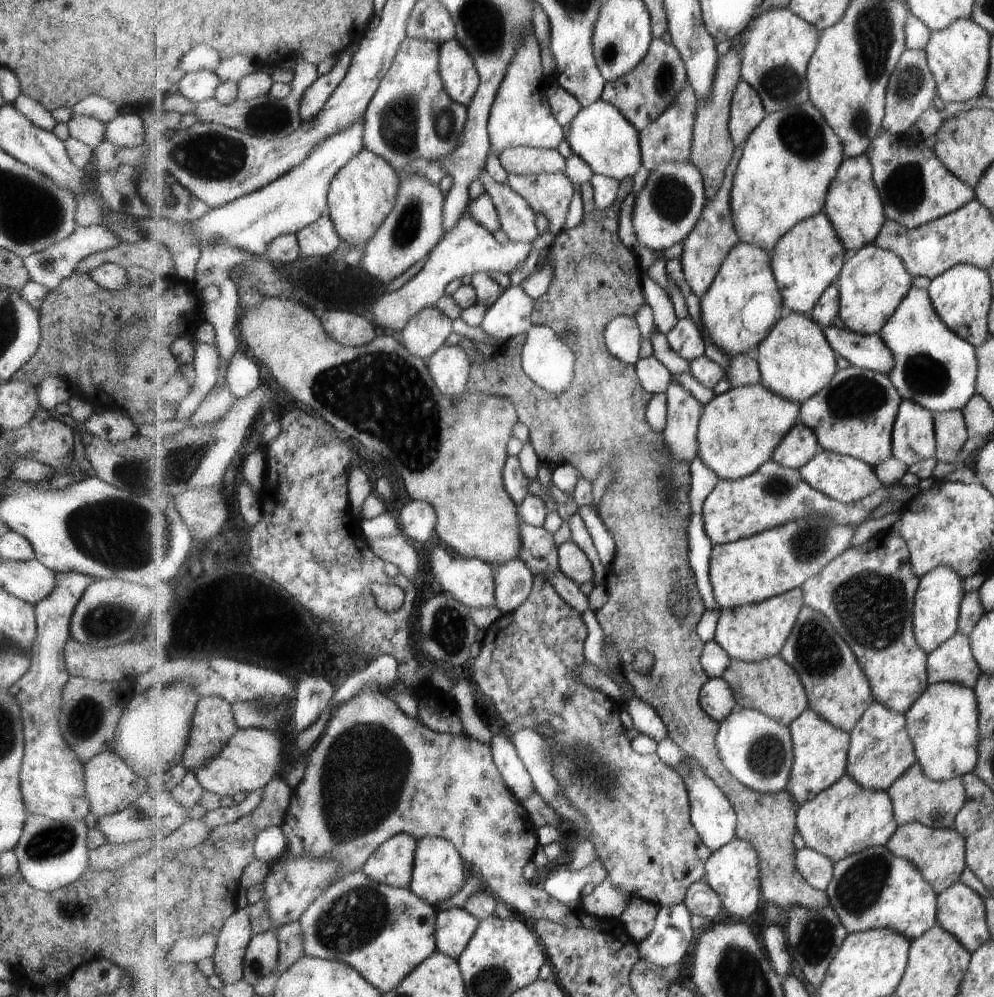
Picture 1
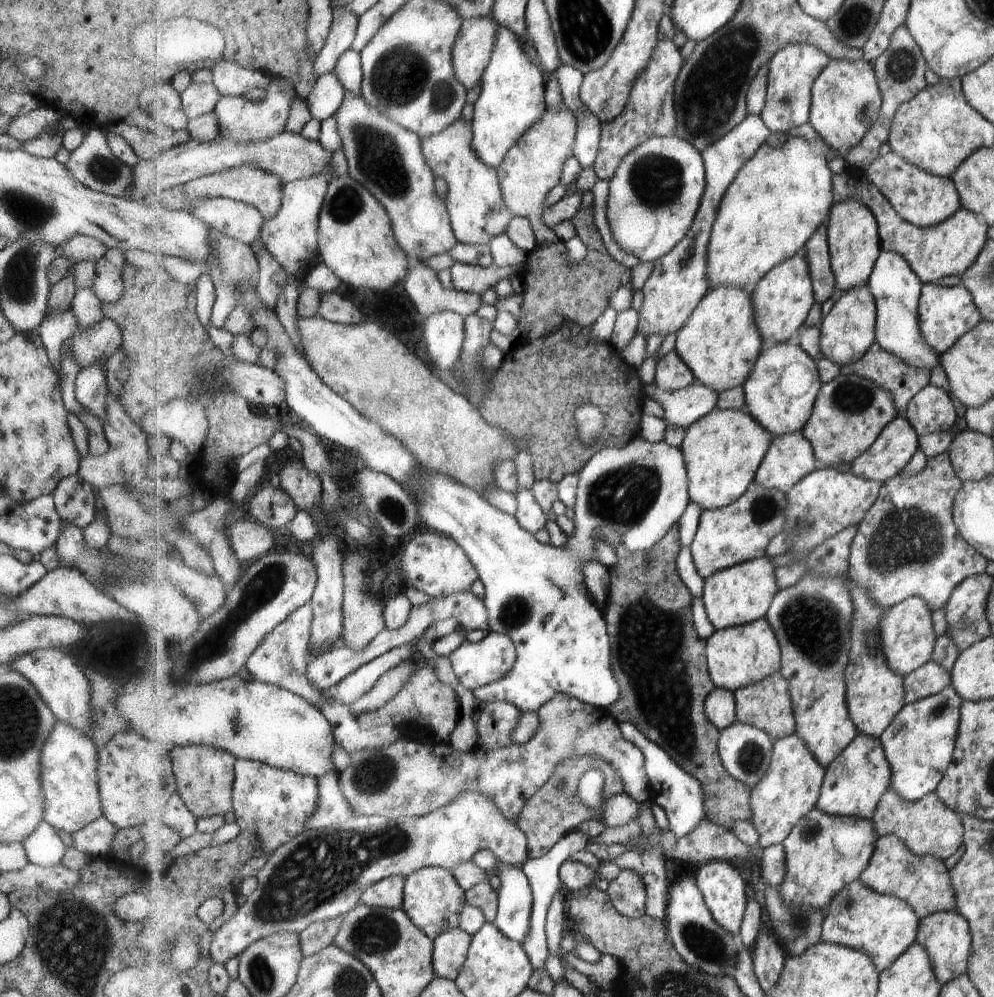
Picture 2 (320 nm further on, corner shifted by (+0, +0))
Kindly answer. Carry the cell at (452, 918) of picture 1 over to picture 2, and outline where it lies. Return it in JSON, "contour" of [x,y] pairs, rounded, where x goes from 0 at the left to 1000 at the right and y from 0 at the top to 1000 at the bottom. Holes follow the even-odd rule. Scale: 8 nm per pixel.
{"contour":[[[463,929],[437,942],[437,974],[440,980],[459,984],[466,973],[476,940]]]}

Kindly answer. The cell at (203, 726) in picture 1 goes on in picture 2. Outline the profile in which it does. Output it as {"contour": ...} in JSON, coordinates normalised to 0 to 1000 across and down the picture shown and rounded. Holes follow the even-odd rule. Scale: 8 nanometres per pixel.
{"contour":[[[200,747],[175,748],[171,750],[171,755],[179,781],[180,798],[198,820],[226,819],[235,812],[237,758],[228,753]]]}

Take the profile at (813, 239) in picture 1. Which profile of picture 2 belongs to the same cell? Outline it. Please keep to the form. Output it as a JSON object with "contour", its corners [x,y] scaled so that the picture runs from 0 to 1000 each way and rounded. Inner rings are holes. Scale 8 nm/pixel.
{"contour":[[[810,252],[802,254],[798,259],[792,260],[788,265],[782,266],[778,271],[775,271],[775,273],[764,282],[764,285],[756,295],[761,326],[771,347],[800,341],[805,331],[811,325],[816,308],[822,303],[819,294],[819,284],[816,281]]]}

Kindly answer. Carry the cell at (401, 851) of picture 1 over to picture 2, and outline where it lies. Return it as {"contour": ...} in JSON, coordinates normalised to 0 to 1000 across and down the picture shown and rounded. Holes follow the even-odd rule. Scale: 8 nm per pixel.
{"contour":[[[389,880],[379,887],[373,888],[363,900],[362,907],[388,912],[404,912],[406,908],[405,880]]]}

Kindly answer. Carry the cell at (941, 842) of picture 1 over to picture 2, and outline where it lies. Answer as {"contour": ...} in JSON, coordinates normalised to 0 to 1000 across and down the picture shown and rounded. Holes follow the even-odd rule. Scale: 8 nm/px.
{"contour":[[[902,838],[885,840],[875,868],[868,874],[865,882],[871,890],[880,895],[900,898],[914,905],[927,923],[941,916],[959,914],[961,911],[955,874],[951,872],[949,864],[937,859],[923,859]]]}

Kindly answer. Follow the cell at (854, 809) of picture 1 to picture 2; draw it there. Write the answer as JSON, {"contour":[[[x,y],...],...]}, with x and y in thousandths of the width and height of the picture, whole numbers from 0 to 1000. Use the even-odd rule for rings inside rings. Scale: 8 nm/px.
{"contour":[[[818,811],[788,845],[792,871],[791,880],[783,890],[790,907],[814,908],[831,916],[839,901],[851,889],[863,884],[875,868],[885,840],[877,822],[838,818]]]}

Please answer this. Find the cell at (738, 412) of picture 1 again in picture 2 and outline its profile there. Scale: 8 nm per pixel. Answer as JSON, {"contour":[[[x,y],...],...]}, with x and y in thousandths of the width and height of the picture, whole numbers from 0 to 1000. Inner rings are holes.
{"contour":[[[721,409],[696,425],[690,431],[687,445],[684,447],[692,467],[694,504],[703,507],[707,513],[710,513],[733,508],[745,499],[758,485],[760,476],[778,442],[778,435],[769,430],[767,425],[764,425],[751,411],[725,411]]]}

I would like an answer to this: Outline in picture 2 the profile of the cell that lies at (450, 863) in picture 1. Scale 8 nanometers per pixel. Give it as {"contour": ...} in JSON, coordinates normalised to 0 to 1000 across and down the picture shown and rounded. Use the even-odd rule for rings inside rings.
{"contour":[[[432,870],[421,873],[408,881],[404,912],[435,942],[463,929],[469,906],[469,893],[461,886],[454,872]]]}

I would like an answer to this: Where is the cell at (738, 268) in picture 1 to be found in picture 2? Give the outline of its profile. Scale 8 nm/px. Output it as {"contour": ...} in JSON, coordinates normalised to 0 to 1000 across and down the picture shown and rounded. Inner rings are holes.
{"contour":[[[726,287],[710,295],[710,298],[707,299],[702,309],[695,316],[694,321],[681,334],[679,343],[679,351],[682,353],[683,359],[686,359],[687,363],[690,363],[696,371],[700,383],[717,388],[722,394],[747,388],[755,375],[759,373],[764,356],[770,348],[771,344],[759,319],[756,293],[734,287]]]}

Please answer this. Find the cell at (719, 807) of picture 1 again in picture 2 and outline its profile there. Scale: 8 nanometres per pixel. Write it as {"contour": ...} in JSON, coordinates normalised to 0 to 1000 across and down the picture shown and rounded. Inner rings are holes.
{"contour":[[[622,725],[622,727],[628,739],[647,753],[650,760],[650,773],[656,786],[656,803],[669,812],[673,831],[682,840],[689,840],[696,836],[696,832],[699,832],[699,829],[702,829],[702,826],[711,819],[707,786],[677,762],[665,747],[652,741],[638,726]]]}

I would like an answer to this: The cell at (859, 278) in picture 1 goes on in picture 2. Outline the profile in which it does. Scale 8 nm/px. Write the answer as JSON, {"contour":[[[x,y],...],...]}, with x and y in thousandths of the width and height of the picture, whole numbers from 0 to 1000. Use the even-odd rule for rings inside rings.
{"contour":[[[874,284],[842,297],[840,307],[825,325],[827,357],[847,368],[866,361],[881,344],[883,311]]]}

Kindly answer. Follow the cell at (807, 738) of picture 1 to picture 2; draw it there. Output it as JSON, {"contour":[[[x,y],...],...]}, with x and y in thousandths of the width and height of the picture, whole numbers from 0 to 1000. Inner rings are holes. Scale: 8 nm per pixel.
{"contour":[[[796,737],[779,744],[779,755],[774,772],[765,785],[756,790],[755,807],[758,816],[755,824],[758,825],[765,839],[763,851],[771,852],[776,848],[786,847],[797,837],[800,827],[821,810],[830,779],[831,770],[825,767],[825,764],[814,752],[813,746],[804,737]]]}

